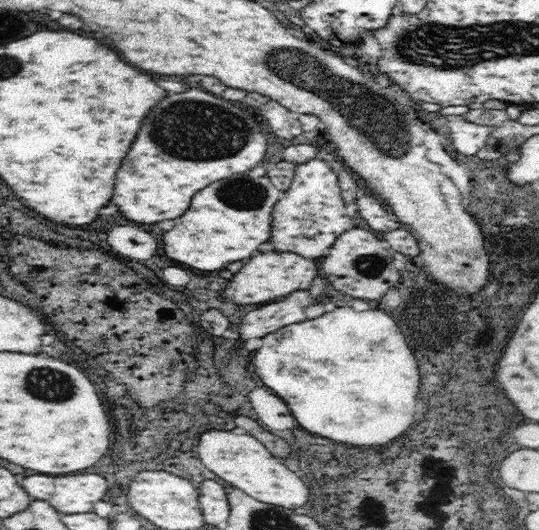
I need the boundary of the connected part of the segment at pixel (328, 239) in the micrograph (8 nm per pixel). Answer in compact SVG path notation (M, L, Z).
M311 160L299 164L295 170L295 178L291 188L283 192L279 202L273 208L271 220L271 246L275 252L295 252L303 258L315 260L327 256L331 246L335 246L337 238L355 228L355 218L347 216L345 200L341 196L339 174L329 168L325 160Z

